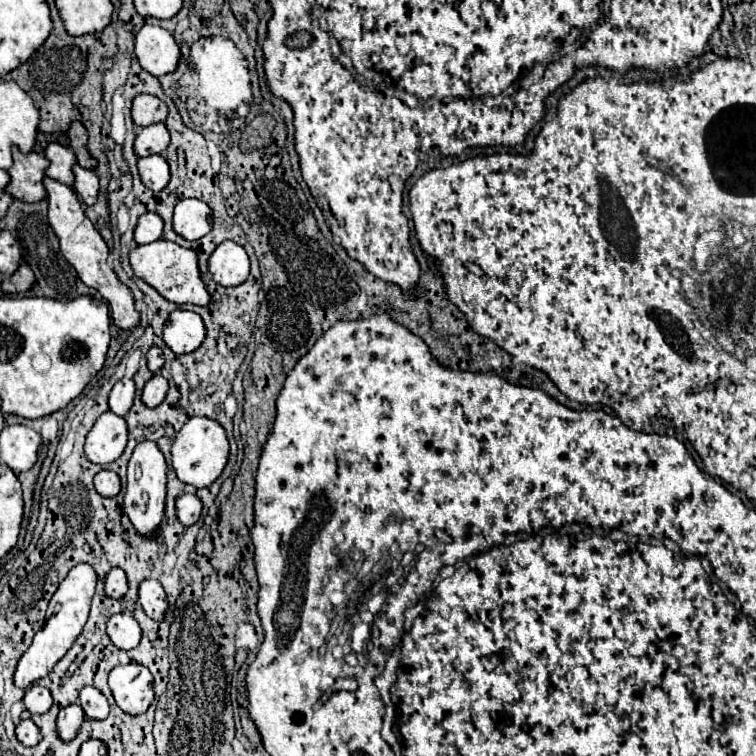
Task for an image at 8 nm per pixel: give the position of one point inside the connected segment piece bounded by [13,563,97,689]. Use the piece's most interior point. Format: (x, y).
(68, 610)

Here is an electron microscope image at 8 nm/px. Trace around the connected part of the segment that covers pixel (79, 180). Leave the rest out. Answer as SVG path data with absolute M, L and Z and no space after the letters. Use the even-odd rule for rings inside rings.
M75 165L73 173L75 173L73 189L77 191L79 199L85 205L95 205L97 195L99 195L99 177L97 177L97 173L91 171L91 169L83 169L81 165Z

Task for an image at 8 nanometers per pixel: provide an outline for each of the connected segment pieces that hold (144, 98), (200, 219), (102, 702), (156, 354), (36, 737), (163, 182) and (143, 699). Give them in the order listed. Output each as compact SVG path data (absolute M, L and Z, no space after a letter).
M137 95L133 99L131 117L133 117L133 123L139 127L161 123L167 119L167 115L169 115L167 105L155 95Z
M183 199L173 213L173 229L187 241L197 241L211 231L211 209L201 199Z
M83 687L79 695L79 703L87 717L91 719L105 719L109 715L109 701L97 687Z
M151 347L151 349L147 351L147 365L149 365L149 369L151 369L153 373L159 373L159 369L163 367L163 361L165 361L165 357L163 357L161 347Z
M31 719L21 721L21 723L17 725L15 733L17 733L17 739L19 739L23 745L29 745L29 747L37 745L37 743L43 739L43 737L41 737L39 727L37 727L37 725L35 725Z
M149 155L139 159L137 163L139 173L141 173L141 181L145 187L149 187L151 191L159 193L167 187L167 183L171 181L171 173L169 173L169 163L163 155Z
M139 663L117 665L109 673L109 687L117 705L131 715L145 713L155 697L153 675Z

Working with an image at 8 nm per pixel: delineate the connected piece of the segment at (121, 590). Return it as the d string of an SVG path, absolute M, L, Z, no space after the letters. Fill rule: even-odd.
M111 569L107 579L105 579L105 593L113 599L121 599L129 589L127 575L123 569Z

